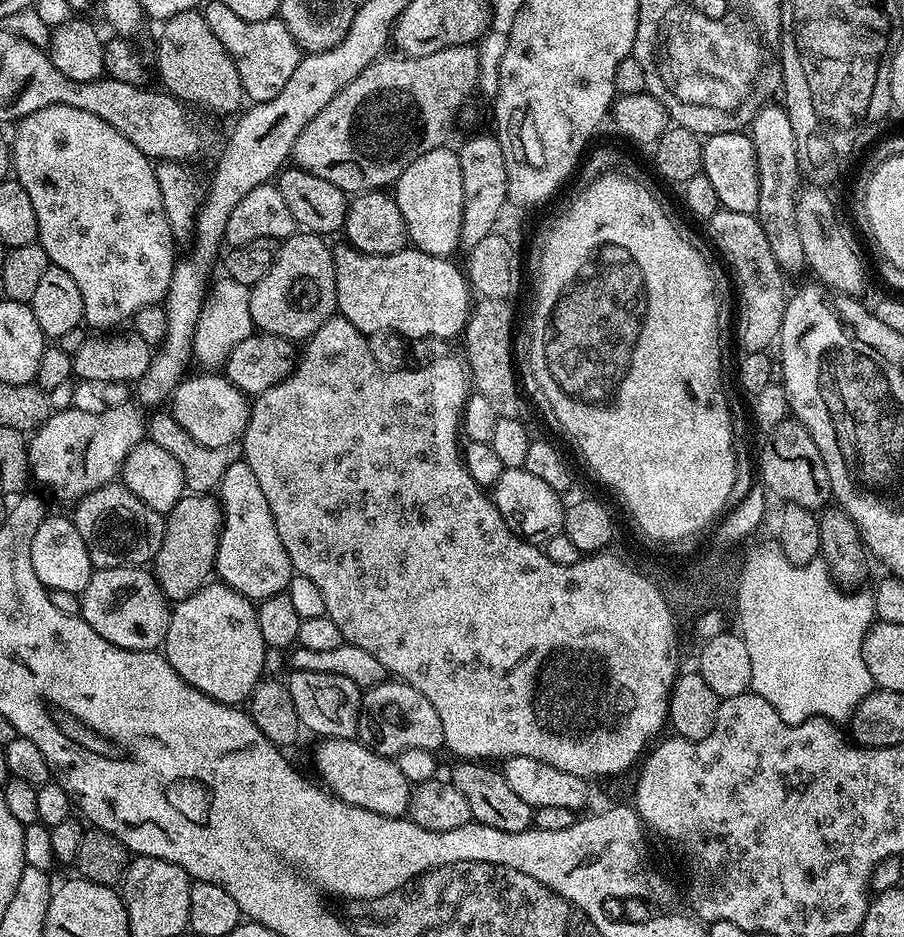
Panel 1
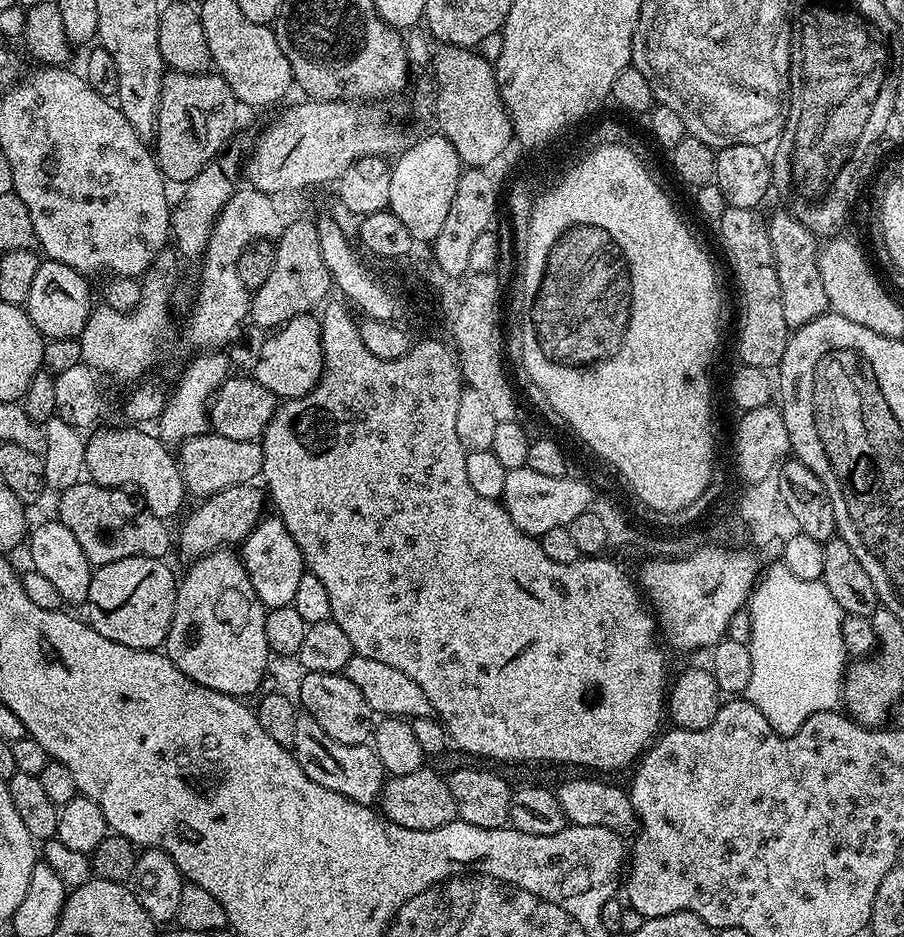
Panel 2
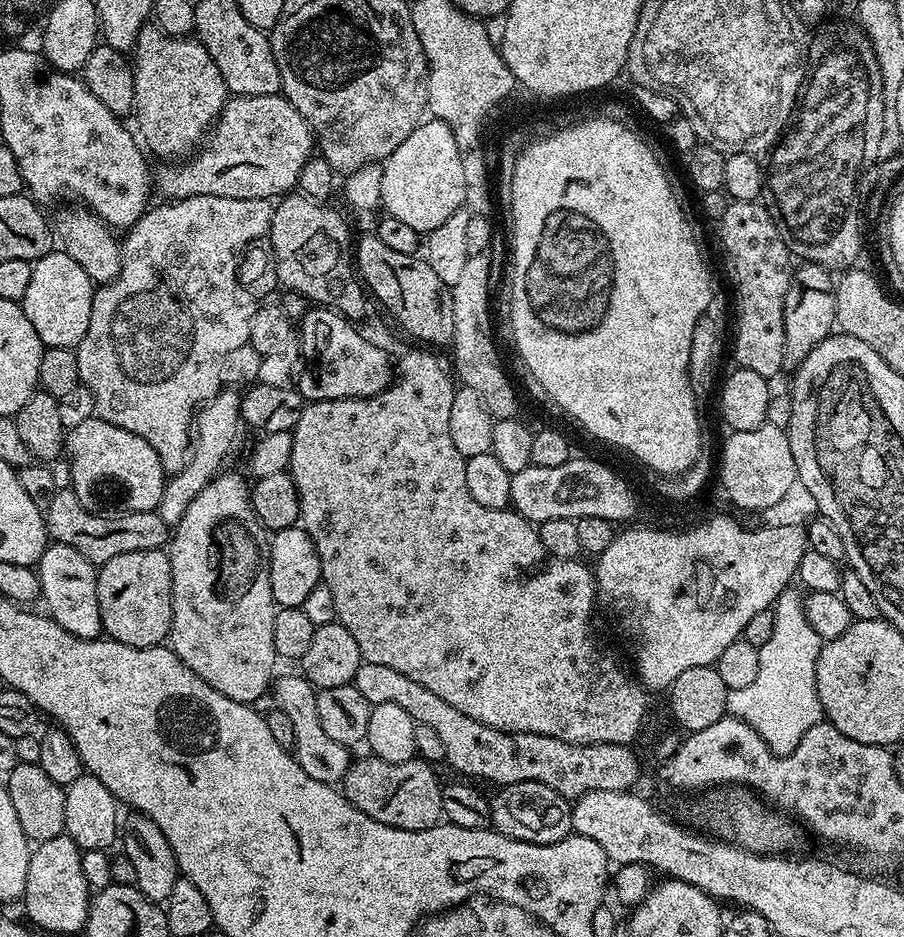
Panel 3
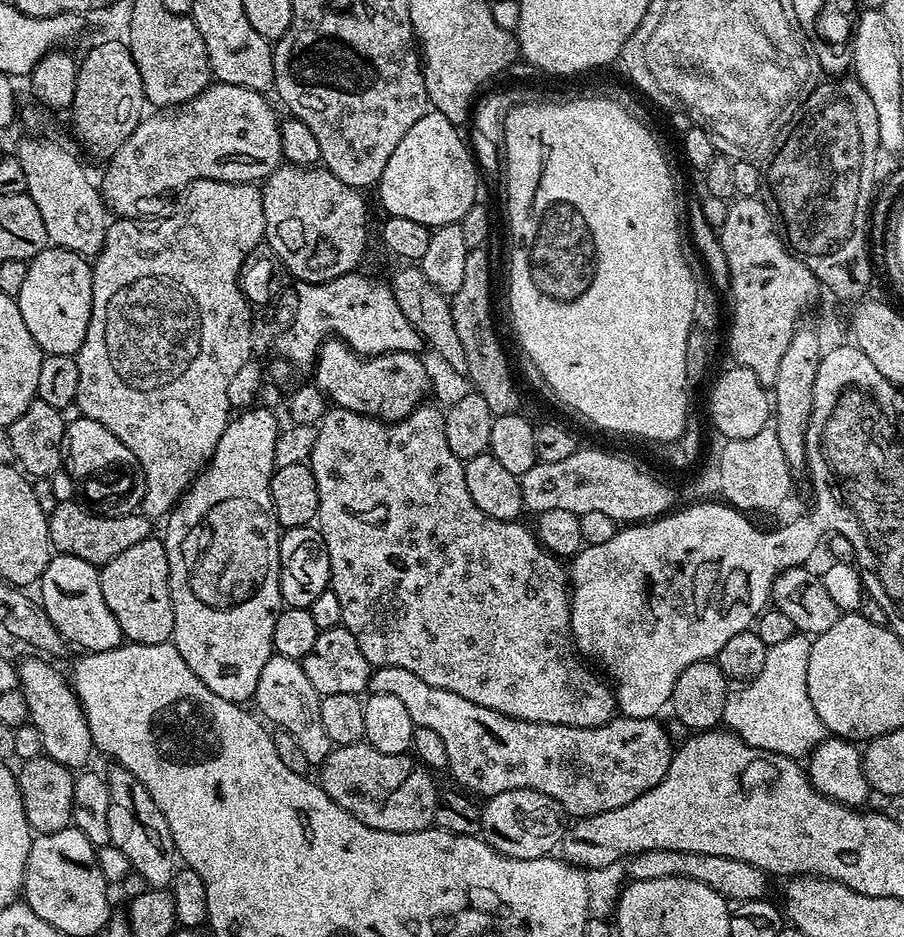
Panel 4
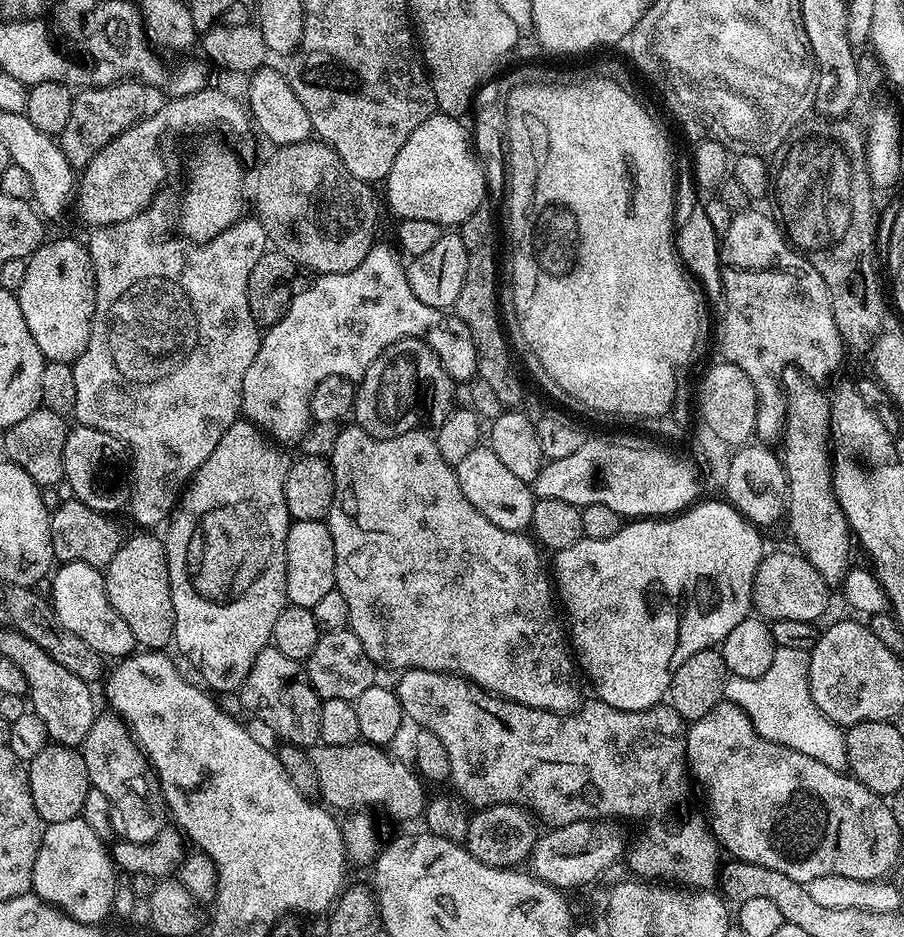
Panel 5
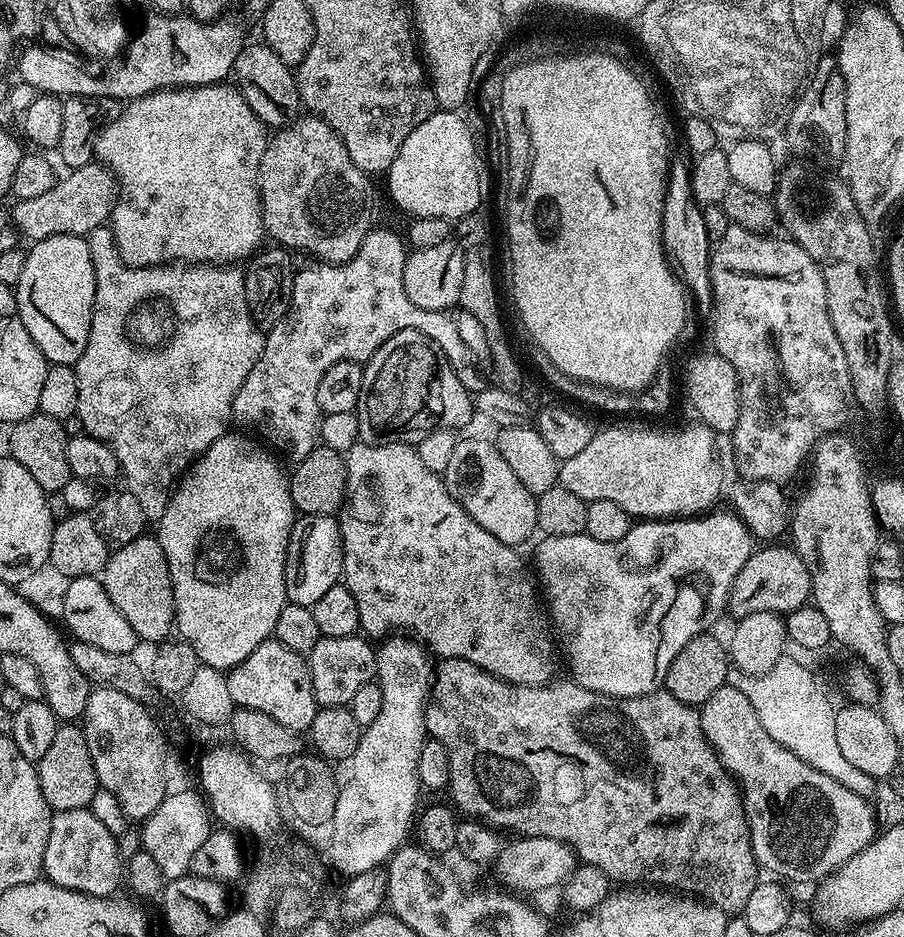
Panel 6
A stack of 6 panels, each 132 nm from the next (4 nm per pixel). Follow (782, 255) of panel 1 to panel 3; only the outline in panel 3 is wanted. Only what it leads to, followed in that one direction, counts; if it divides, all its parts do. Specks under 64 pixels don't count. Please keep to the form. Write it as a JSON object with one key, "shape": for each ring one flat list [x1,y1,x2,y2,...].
{"shape":[[801,263,793,271,792,281,786,290,784,349,782,350,784,368,788,370,799,368,800,363,806,358,806,354,810,354,810,350,814,350,828,336,833,335,836,327,836,297,833,277,821,264]]}

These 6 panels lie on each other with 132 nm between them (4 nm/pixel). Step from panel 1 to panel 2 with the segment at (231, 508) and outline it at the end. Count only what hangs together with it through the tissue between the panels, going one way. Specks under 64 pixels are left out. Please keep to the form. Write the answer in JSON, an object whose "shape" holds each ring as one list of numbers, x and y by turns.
{"shape":[[268,514,261,518,252,533,243,540,238,555,244,561,246,574,250,574,254,594,258,594,265,609,292,605,294,594,298,591,298,582,306,569,302,554,298,550,298,542,290,538,290,530,286,530,279,515]]}

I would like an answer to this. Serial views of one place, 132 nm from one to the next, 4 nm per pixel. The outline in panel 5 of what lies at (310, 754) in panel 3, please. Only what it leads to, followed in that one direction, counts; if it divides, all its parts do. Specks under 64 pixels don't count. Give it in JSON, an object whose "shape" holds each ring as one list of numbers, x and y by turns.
{"shape":[[271,646,264,648,258,654,258,658,254,658,254,666,250,666,250,674,246,674,246,678,244,679,244,685,238,689,238,695,240,698,242,709,245,713,253,712,254,715,257,716,258,719,261,720,262,723,265,724,266,727,269,728,272,732,277,732,281,737,279,738,281,741,295,744,297,748,302,748,305,750,311,749,311,744,314,745,320,739,320,705,322,703,320,695,312,689,312,684,308,681,308,673,306,671,305,665,301,663,301,661,295,660,294,658,286,658,286,654,282,654,278,651,277,648,273,648]]}

